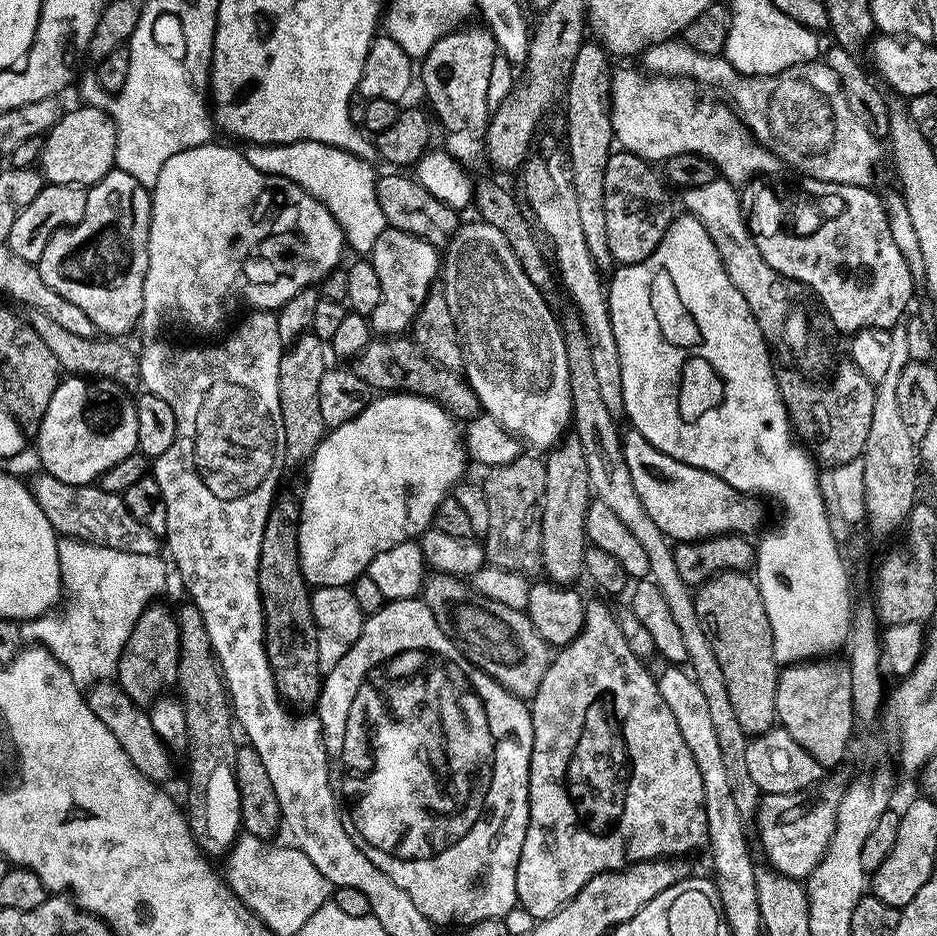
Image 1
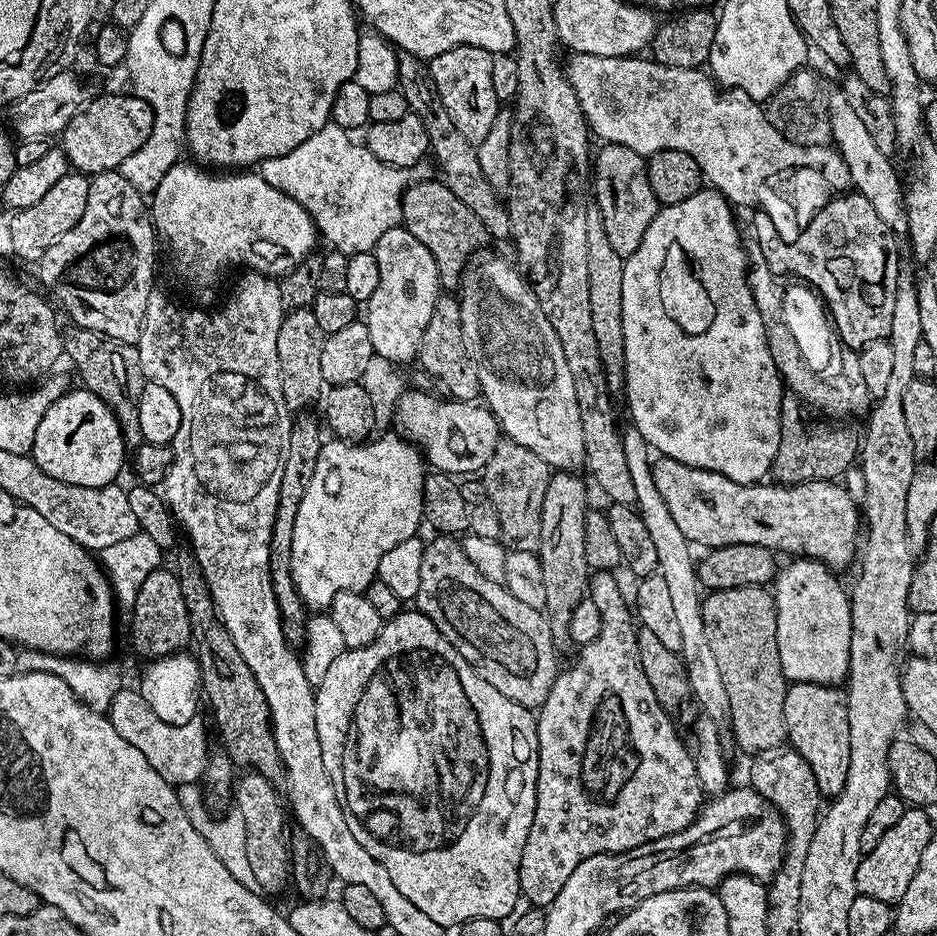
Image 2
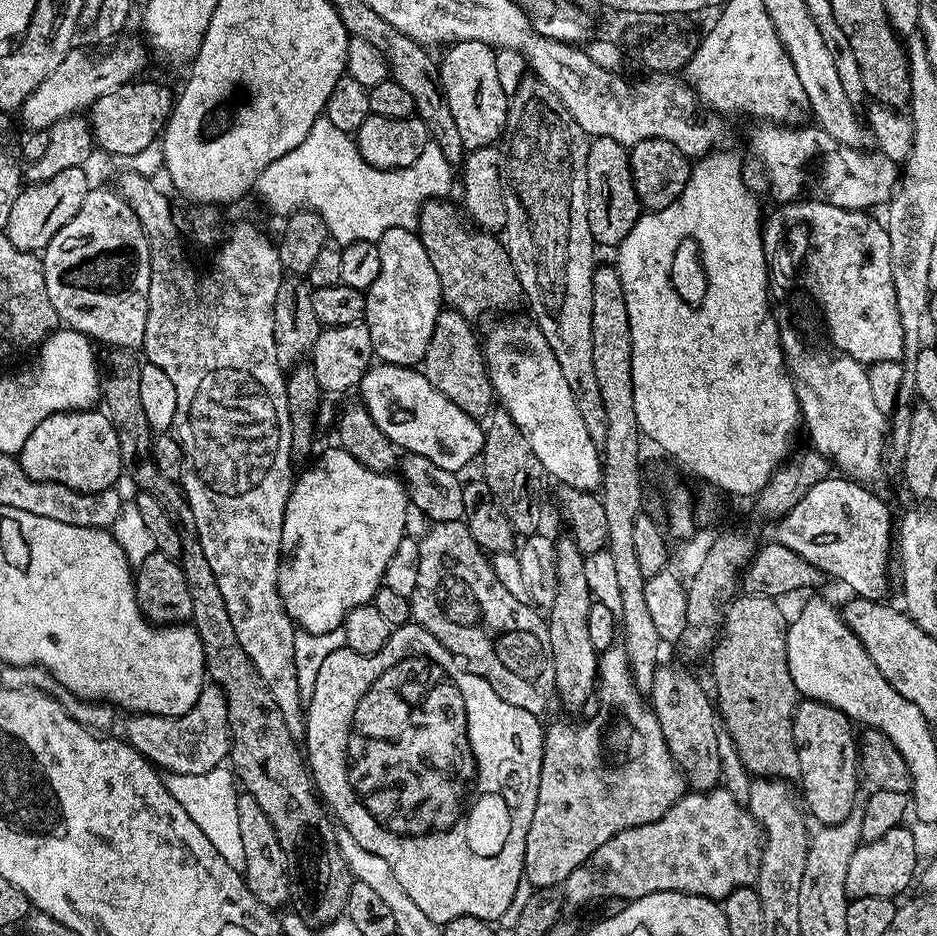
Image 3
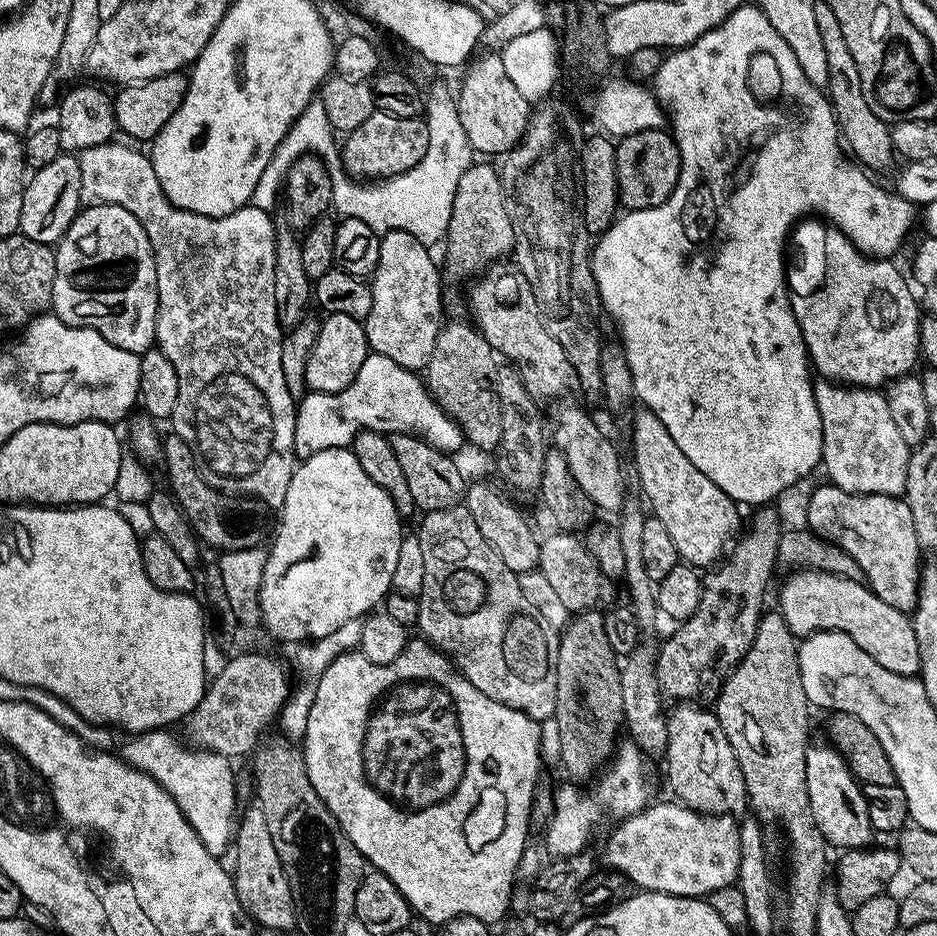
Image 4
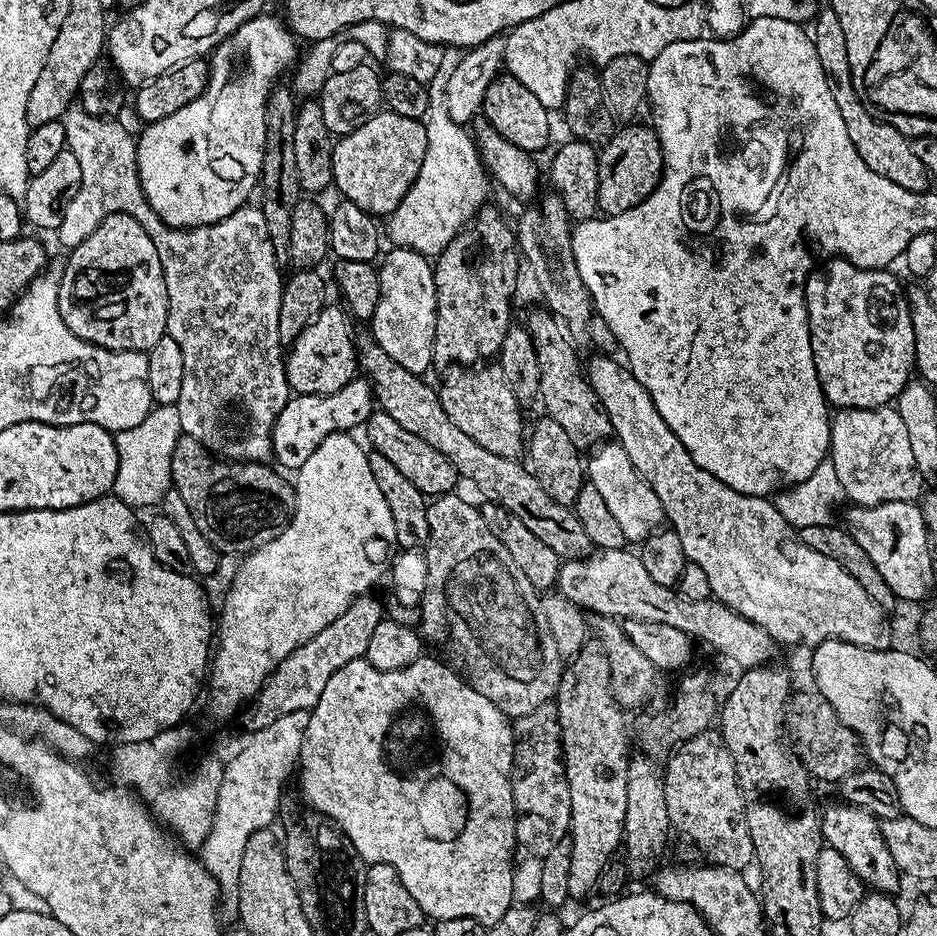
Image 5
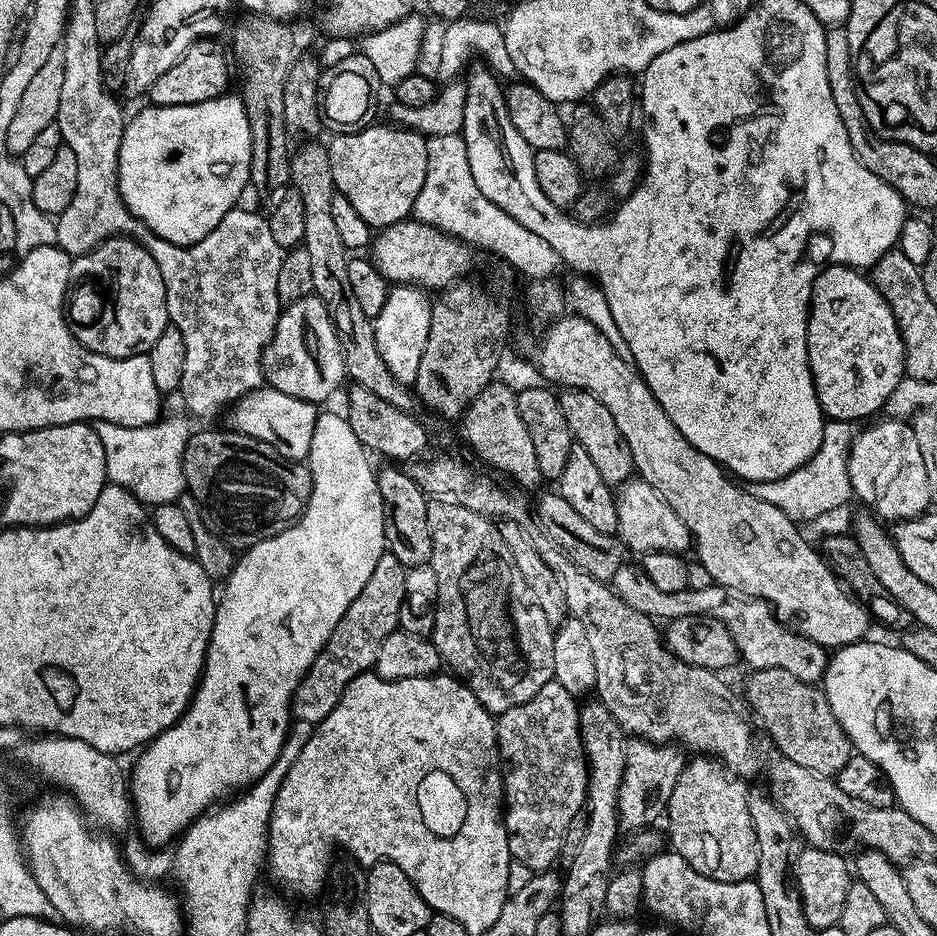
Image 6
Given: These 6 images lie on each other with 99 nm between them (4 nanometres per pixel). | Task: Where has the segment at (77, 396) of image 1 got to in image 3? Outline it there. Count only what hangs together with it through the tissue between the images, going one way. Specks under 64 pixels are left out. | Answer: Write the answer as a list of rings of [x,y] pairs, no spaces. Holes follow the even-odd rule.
[[[100,410],[59,412],[34,426],[26,446],[18,454],[22,470],[42,482],[58,482],[79,492],[101,492],[113,487],[122,476],[118,434]]]

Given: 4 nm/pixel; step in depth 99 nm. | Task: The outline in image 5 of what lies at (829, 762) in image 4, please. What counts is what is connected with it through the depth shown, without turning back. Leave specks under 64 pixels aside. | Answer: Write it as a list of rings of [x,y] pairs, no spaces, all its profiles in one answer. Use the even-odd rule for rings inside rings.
[[[847,802],[832,804],[819,813],[820,835],[823,843],[829,848],[838,850],[842,858],[854,870],[854,874],[864,885],[874,892],[895,893],[895,888],[902,881],[902,873],[896,867],[894,857],[890,855],[890,846],[886,846],[886,838],[882,838],[880,821],[866,810]]]

